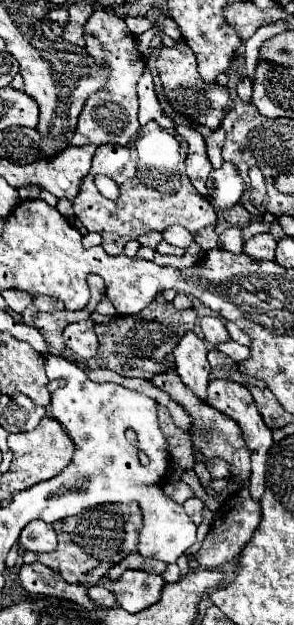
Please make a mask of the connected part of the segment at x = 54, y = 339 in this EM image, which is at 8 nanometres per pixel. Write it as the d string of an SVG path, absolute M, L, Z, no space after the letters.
M91 298L86 306L86 309L77 310L77 312L37 312L33 316L33 322L35 322L35 328L43 334L43 338L47 340L47 344L51 348L55 348L57 352L63 352L65 350L65 342L63 342L63 330L65 326L73 324L73 322L81 322L81 320L87 320L89 313L91 314L100 298Z

